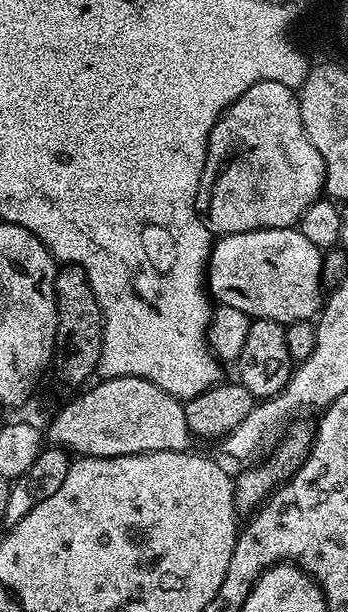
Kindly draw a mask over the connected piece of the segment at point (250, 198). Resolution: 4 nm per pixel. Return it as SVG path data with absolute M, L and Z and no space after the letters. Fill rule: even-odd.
M258 82L257 84L253 84L253 88L249 88L249 92L242 94L242 96L219 117L217 124L213 124L213 132L207 141L205 168L201 172L195 207L201 216L201 220L205 224L205 228L209 228L211 235L244 234L245 232L253 232L254 230L285 228L286 226L294 227L296 223L298 223L299 217L305 212L305 208L309 208L309 204L316 202L324 193L324 190L324 163L321 160L321 152L317 152L317 148L313 148L313 144L305 132L296 91L292 89L292 87L281 84L280 82Z

